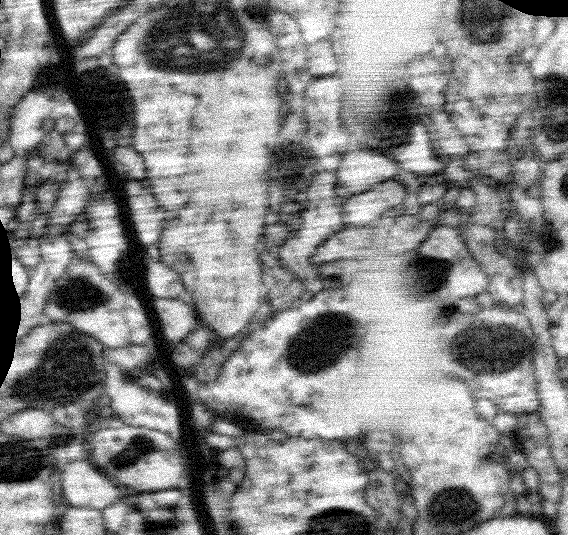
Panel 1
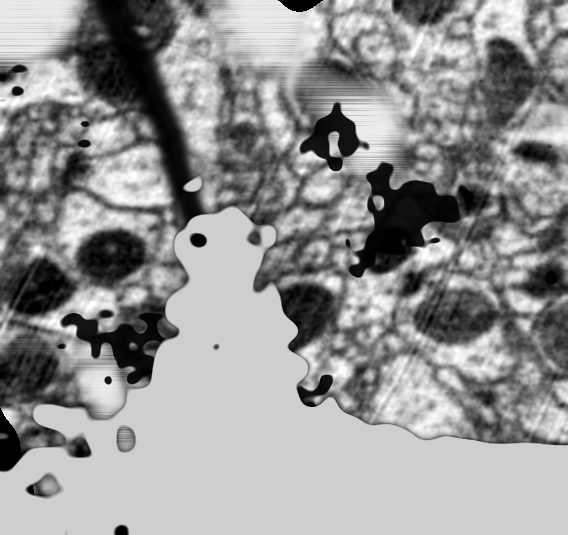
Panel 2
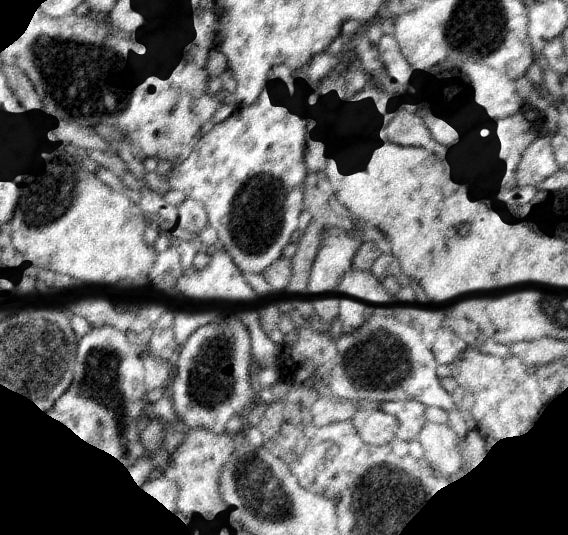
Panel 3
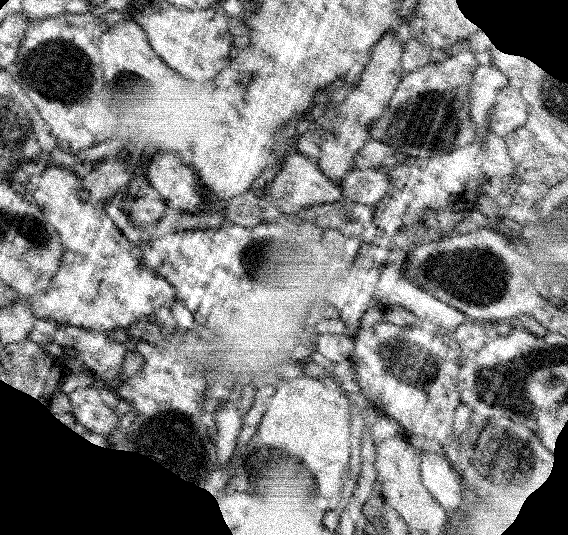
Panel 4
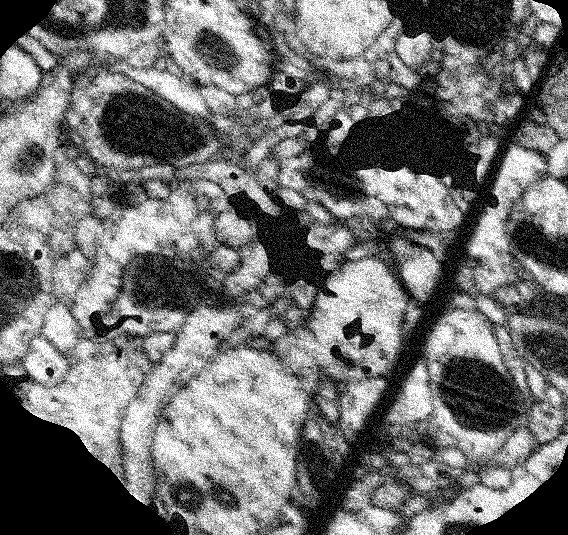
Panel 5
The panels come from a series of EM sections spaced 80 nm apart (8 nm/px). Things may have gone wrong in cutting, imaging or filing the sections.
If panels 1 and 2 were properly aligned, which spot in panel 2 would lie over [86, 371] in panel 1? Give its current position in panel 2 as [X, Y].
[50, 364]

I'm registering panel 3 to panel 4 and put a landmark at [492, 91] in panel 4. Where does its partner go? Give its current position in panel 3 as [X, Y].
[393, 415]

